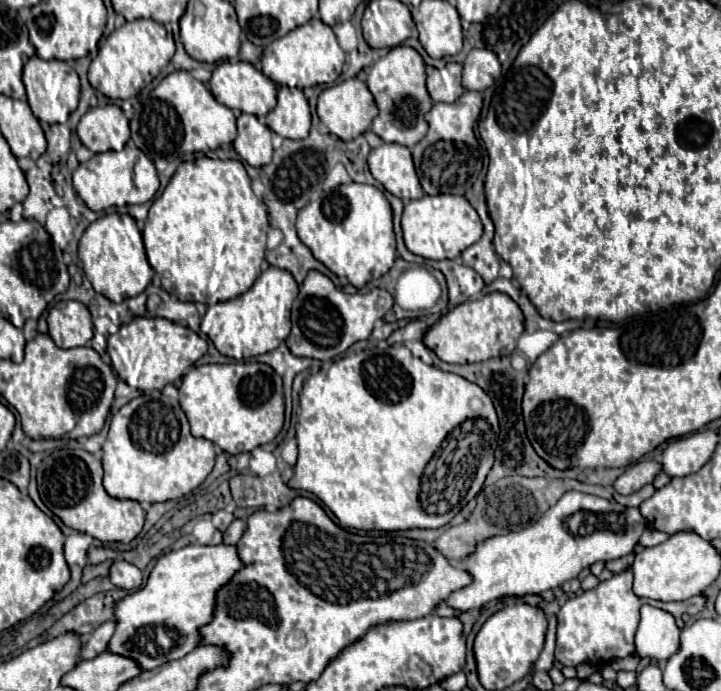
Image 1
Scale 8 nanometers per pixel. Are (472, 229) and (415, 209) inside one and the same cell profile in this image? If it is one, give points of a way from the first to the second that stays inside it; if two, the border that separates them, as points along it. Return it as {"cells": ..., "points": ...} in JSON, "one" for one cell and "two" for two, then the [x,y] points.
{"cells":"one","points":[[435,218]]}

